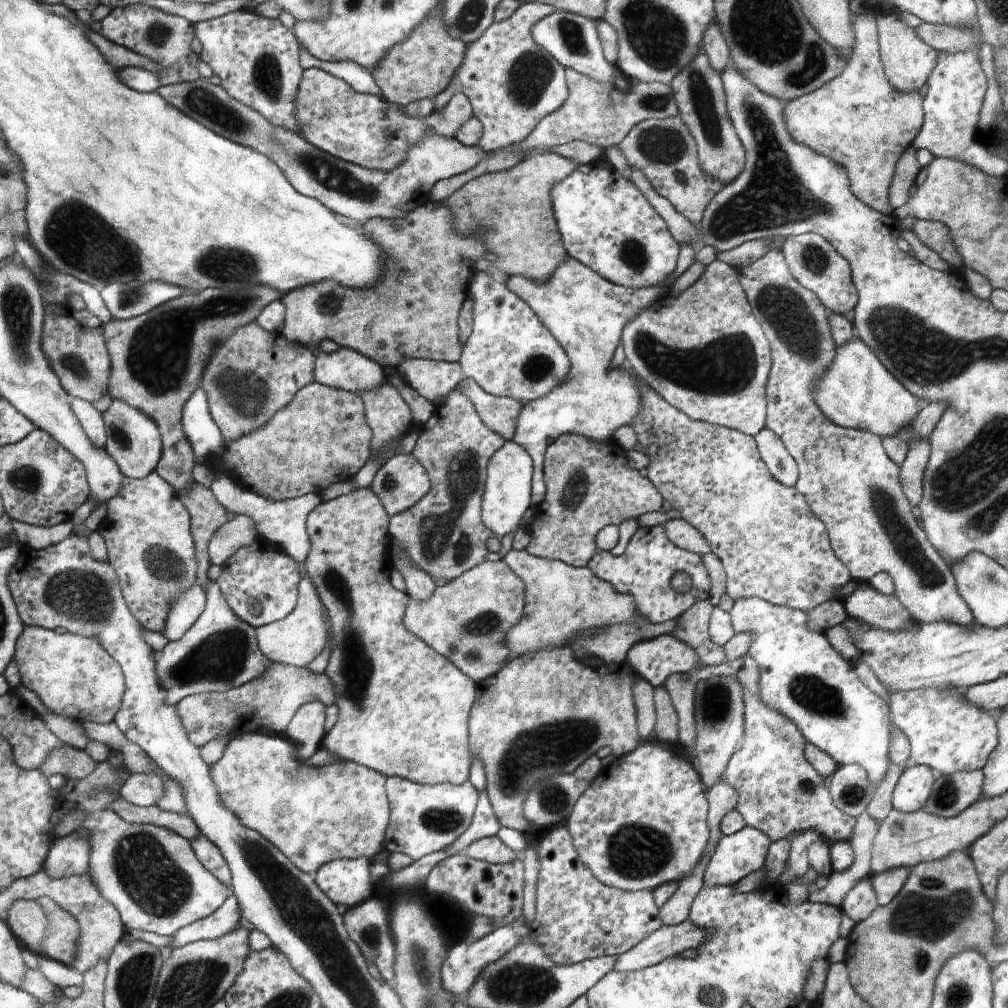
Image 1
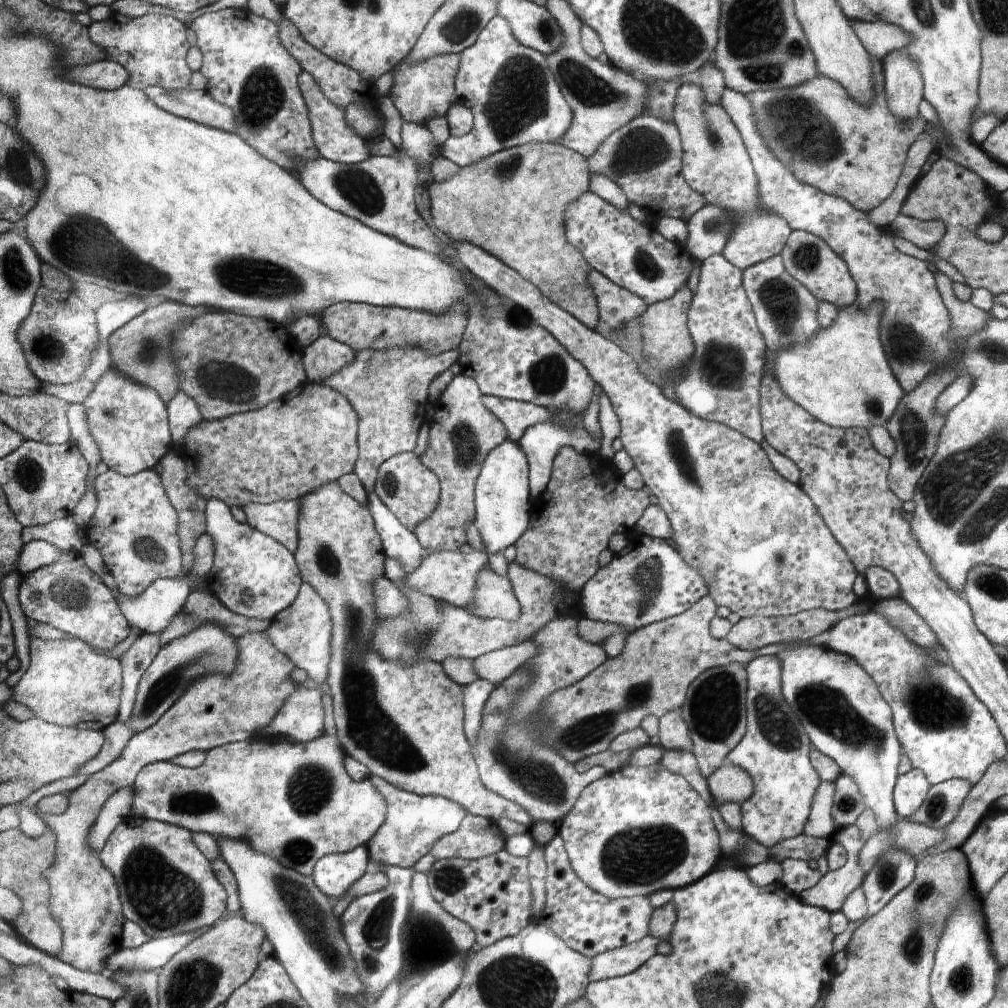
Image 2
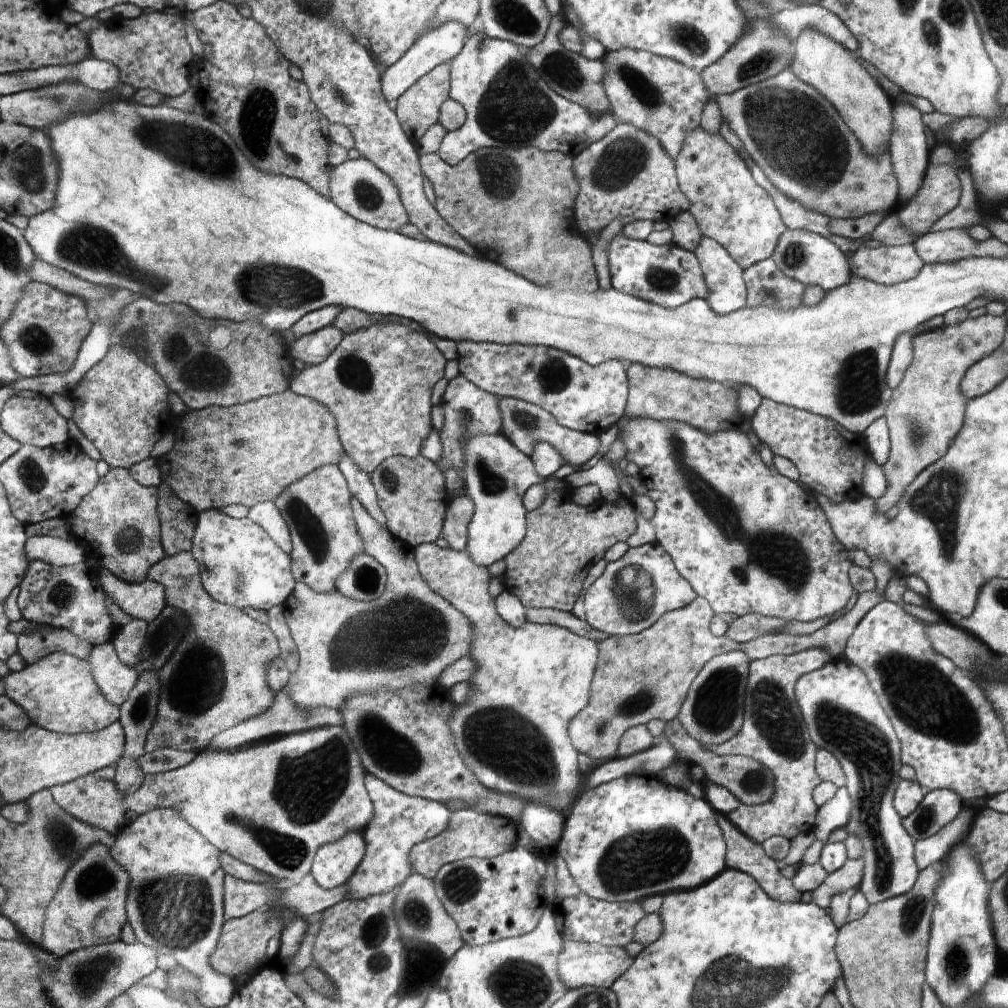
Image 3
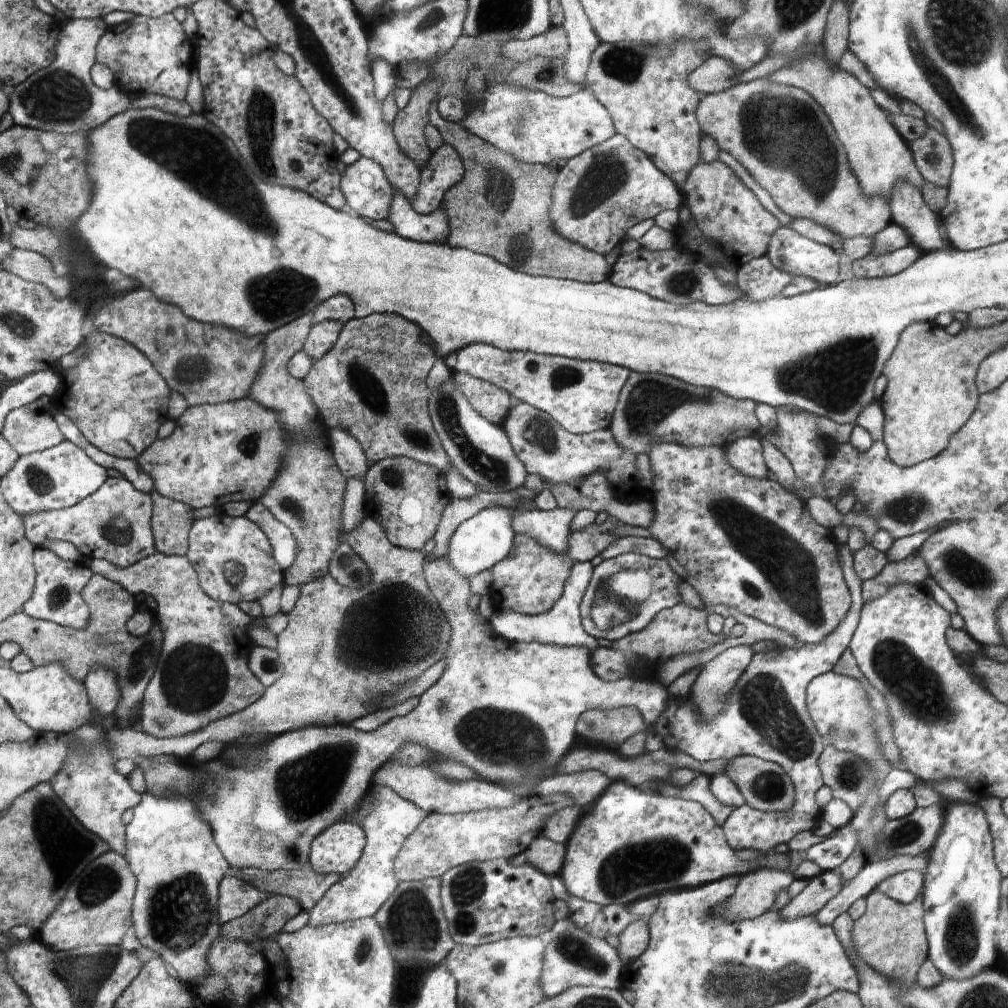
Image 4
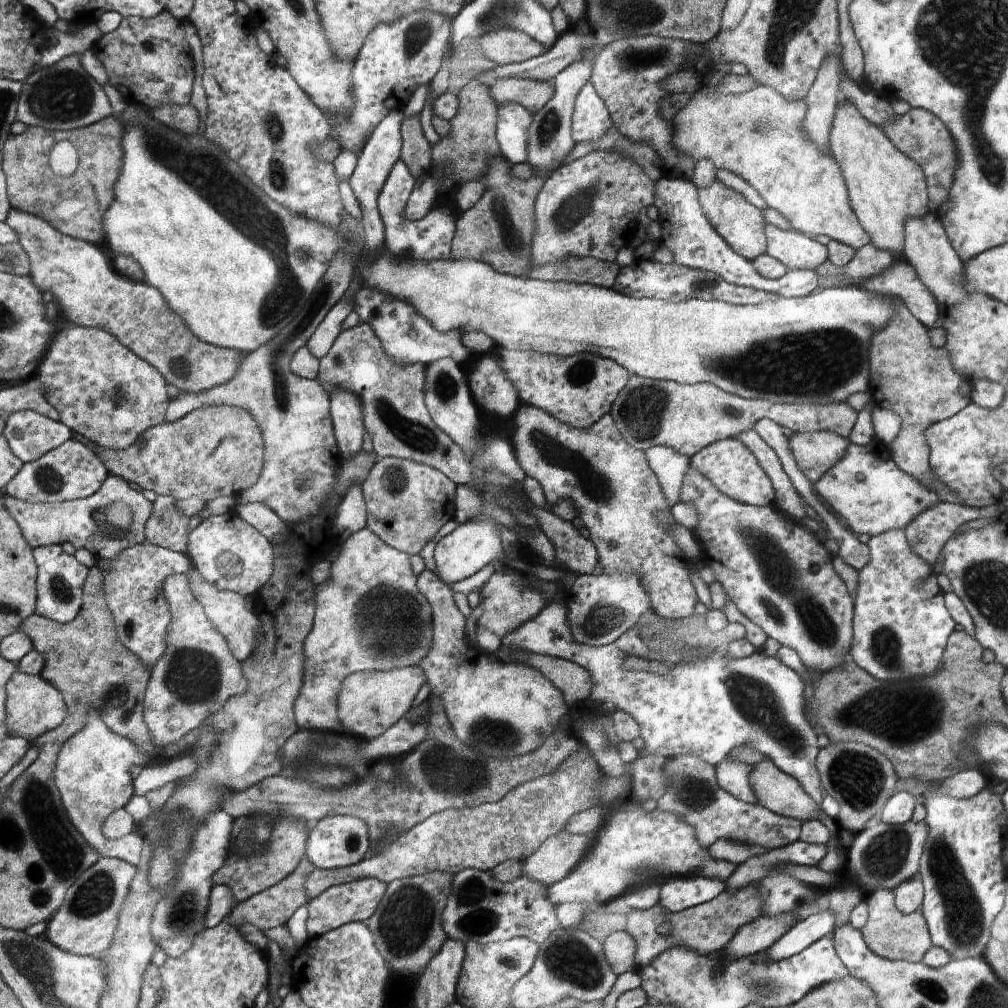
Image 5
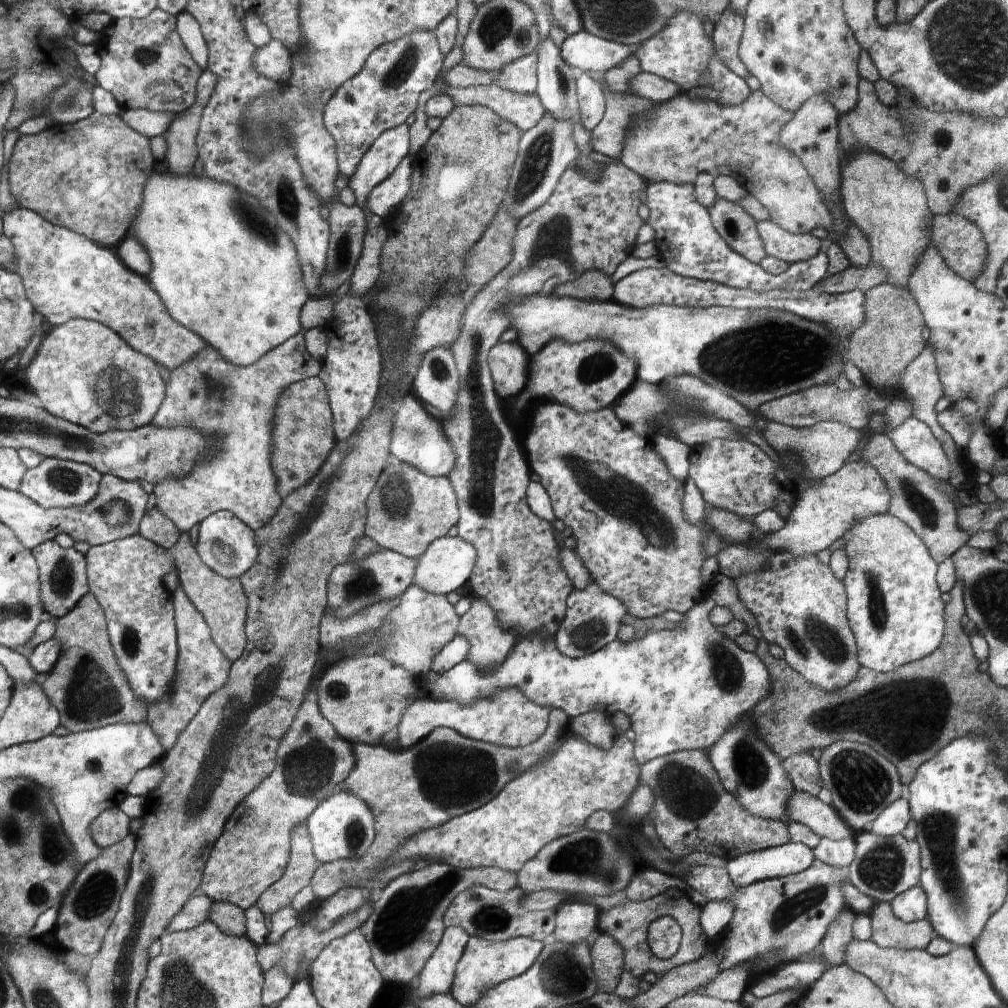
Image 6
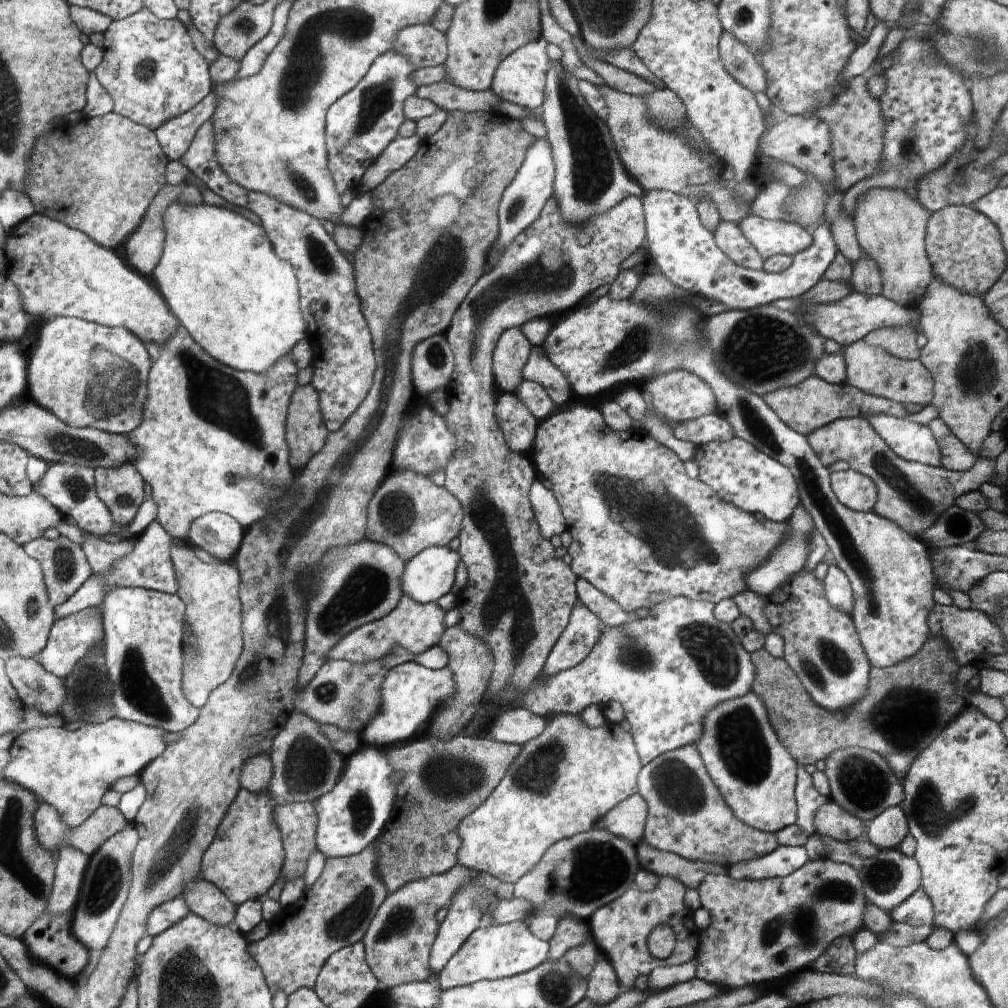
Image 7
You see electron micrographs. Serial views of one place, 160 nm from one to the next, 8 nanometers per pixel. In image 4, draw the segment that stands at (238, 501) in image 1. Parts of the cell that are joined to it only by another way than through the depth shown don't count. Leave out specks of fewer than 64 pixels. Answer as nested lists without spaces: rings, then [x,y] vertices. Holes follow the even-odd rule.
[[[261,501],[250,504],[246,518],[257,523],[273,545],[273,554],[283,569],[292,568],[300,552],[300,544],[292,531]]]

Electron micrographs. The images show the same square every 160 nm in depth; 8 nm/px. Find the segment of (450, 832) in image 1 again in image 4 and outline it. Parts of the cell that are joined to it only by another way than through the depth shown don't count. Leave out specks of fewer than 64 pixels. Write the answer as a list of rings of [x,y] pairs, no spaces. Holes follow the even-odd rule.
[[[372,783],[370,791],[376,798],[374,808],[362,820],[357,818],[353,821],[365,831],[365,852],[357,862],[356,868],[332,885],[326,894],[323,894],[322,900],[319,900],[309,912],[309,921],[312,926],[373,917],[378,909],[393,896],[400,884],[394,871],[400,850],[404,848],[406,840],[418,830],[421,822],[429,817],[429,811],[422,810],[413,802],[408,802],[397,791],[390,790],[390,786],[386,784]]]

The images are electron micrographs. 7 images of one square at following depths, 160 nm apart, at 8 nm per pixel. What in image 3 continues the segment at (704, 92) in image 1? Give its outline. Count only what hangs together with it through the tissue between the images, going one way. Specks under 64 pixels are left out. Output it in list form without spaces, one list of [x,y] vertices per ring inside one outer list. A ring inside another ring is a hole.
[[[696,128],[686,132],[686,142],[676,158],[681,191],[692,204],[688,212],[700,224],[701,234],[721,244],[742,268],[770,259],[787,228],[768,194],[752,178],[744,160],[720,136]]]

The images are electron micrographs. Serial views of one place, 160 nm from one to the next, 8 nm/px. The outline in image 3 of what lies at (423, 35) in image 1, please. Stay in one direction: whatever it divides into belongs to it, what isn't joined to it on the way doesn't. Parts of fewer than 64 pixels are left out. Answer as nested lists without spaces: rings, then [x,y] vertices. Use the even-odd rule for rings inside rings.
[[[443,63],[436,66],[434,70],[428,72],[425,76],[422,76],[416,84],[410,86],[409,90],[406,90],[398,98],[398,108],[396,116],[400,120],[401,127],[404,128],[405,134],[408,136],[414,146],[426,133],[426,130],[432,124],[440,122],[441,106],[449,101],[449,90],[452,87],[452,67],[449,63]]]

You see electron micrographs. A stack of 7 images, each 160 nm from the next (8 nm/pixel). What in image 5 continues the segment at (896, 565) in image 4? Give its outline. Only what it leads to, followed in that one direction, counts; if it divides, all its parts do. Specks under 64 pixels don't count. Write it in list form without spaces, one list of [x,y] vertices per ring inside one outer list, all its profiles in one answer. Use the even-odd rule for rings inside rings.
[[[943,501],[936,504],[936,506],[932,506],[932,508],[928,508],[928,510],[924,510],[916,518],[912,518],[908,522],[908,526],[904,528],[904,535],[906,540],[908,540],[910,549],[914,550],[914,554],[918,554],[921,560],[924,560],[926,564],[930,564],[930,567],[934,568],[934,564],[938,562],[938,558],[941,556],[943,547],[950,538],[956,535],[956,530],[960,526],[964,526],[964,524],[968,524],[968,522],[972,522],[975,519],[1002,516],[1003,514],[999,514],[997,507],[995,503],[977,509],[963,504],[950,504]]]

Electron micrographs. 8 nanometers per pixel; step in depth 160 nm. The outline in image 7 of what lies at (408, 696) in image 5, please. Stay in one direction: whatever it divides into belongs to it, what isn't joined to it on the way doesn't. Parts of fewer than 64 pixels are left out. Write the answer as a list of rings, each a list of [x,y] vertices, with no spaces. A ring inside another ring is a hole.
[[[344,659],[326,660],[320,672],[305,689],[300,691],[298,685],[296,704],[317,723],[334,725],[359,734],[381,711],[381,690],[388,671],[381,659],[363,663],[353,663]]]

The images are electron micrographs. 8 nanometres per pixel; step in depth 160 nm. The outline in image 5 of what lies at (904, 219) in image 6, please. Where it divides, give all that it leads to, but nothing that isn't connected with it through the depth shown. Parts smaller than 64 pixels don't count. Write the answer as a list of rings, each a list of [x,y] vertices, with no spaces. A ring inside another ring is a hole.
[[[839,102],[834,124],[830,130],[830,151],[834,160],[842,170],[842,178],[846,184],[848,202],[862,229],[870,236],[872,246],[878,250],[888,250],[895,260],[904,258],[904,226],[912,218],[922,218],[930,210],[927,181],[922,168],[902,152],[887,138],[887,134],[866,118],[856,112],[856,106],[850,102]]]

